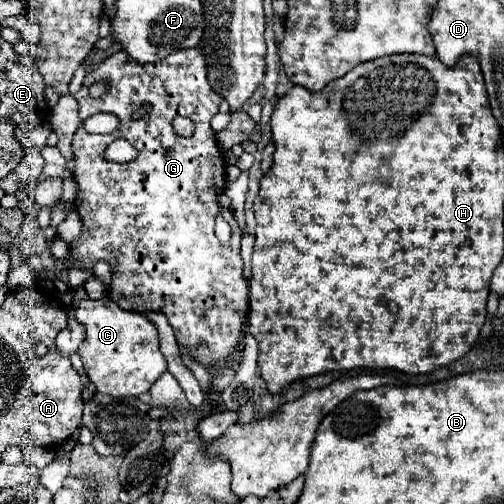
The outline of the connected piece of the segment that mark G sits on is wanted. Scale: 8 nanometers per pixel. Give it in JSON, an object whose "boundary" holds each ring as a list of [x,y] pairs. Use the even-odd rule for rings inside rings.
{"boundary":[[[198,48],[178,50],[178,52],[172,52],[172,54],[166,56],[166,58],[158,60],[158,62],[150,62],[150,64],[140,64],[140,62],[136,62],[134,58],[130,58],[124,50],[120,50],[120,52],[114,52],[112,56],[108,56],[96,70],[92,70],[92,72],[84,78],[82,88],[76,92],[76,98],[78,98],[78,104],[80,104],[80,110],[78,110],[80,120],[86,120],[86,118],[90,118],[90,116],[94,116],[94,114],[98,114],[98,112],[114,112],[114,114],[120,118],[120,128],[118,128],[116,132],[112,132],[112,134],[90,134],[90,132],[86,132],[86,130],[80,126],[80,128],[74,132],[74,138],[72,138],[72,150],[74,150],[74,172],[72,172],[72,174],[74,174],[74,180],[76,180],[78,186],[80,186],[80,188],[78,188],[78,196],[76,196],[74,202],[76,202],[76,210],[78,210],[80,218],[82,218],[82,232],[80,232],[80,236],[70,244],[70,250],[72,250],[72,260],[74,260],[76,264],[82,264],[82,266],[72,266],[72,268],[68,268],[68,286],[70,286],[72,290],[74,290],[74,288],[80,288],[80,286],[92,276],[94,264],[96,264],[98,260],[106,262],[106,264],[110,266],[110,270],[112,270],[110,298],[112,298],[116,304],[120,304],[120,306],[126,308],[126,310],[140,312],[140,314],[144,314],[144,312],[162,312],[162,314],[166,314],[170,326],[174,328],[174,334],[176,334],[176,340],[178,340],[180,348],[184,348],[184,350],[186,350],[196,362],[200,362],[210,374],[214,374],[214,376],[230,376],[230,374],[236,374],[236,370],[238,370],[238,366],[240,366],[240,358],[242,358],[242,340],[244,340],[244,332],[248,330],[246,316],[248,316],[250,284],[248,284],[248,280],[246,280],[246,276],[244,276],[244,260],[242,260],[242,256],[240,256],[240,236],[242,236],[240,226],[238,226],[238,222],[234,220],[232,210],[226,208],[226,206],[222,206],[222,204],[218,202],[218,198],[224,194],[224,188],[226,188],[226,160],[224,160],[222,150],[220,150],[220,146],[218,146],[216,134],[214,134],[214,130],[210,128],[210,120],[214,118],[214,114],[218,114],[218,106],[220,106],[220,102],[222,102],[222,96],[218,96],[218,94],[212,90],[212,86],[210,86],[210,82],[208,82],[208,78],[206,78],[206,70],[208,70],[206,54],[204,54],[202,50],[198,50]],[[98,78],[106,78],[108,84],[110,84],[110,90],[108,90],[106,96],[102,96],[102,98],[96,100],[96,98],[90,96],[88,90],[90,90],[90,86],[94,84],[94,80],[98,80]],[[144,102],[152,104],[152,112],[146,114],[146,116],[136,116],[136,108],[138,108],[140,104],[144,104]],[[174,116],[186,116],[186,118],[190,118],[190,120],[196,124],[194,136],[182,138],[182,136],[174,134],[174,130],[172,130],[172,118],[174,118]],[[118,138],[128,140],[128,142],[138,150],[138,156],[136,156],[134,160],[130,160],[130,162],[108,162],[108,160],[104,158],[106,148],[108,148],[114,140],[118,140]],[[216,216],[222,216],[222,218],[232,226],[232,238],[230,238],[228,244],[220,244],[220,242],[216,240],[216,236],[214,236],[214,220],[216,220]]]}

